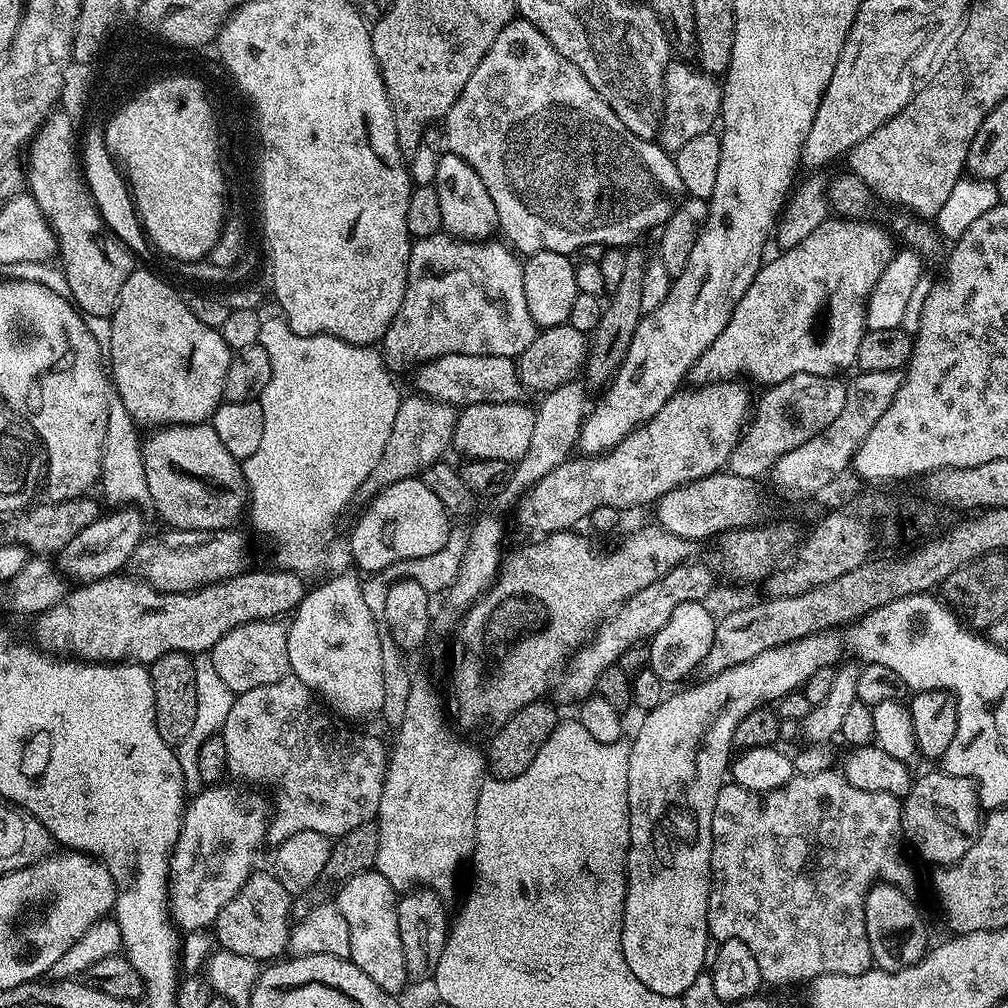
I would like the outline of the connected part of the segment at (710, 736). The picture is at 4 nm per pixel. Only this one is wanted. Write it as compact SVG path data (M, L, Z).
M812 632L804 638L798 638L794 642L786 642L782 646L774 646L774 650L762 650L762 654L750 658L748 662L738 662L734 666L730 666L721 672L709 675L708 680L704 680L701 684L696 684L693 688L684 688L681 692L665 695L663 702L654 710L643 713L642 719L644 721L640 724L640 729L636 732L636 737L631 737L630 740L630 778L628 779L628 813L630 814L630 846L628 847L628 866L626 869L626 883L628 889L626 890L626 898L624 899L624 921L622 922L622 954L626 958L626 966L630 966L630 970L634 974L634 978L638 978L638 982L642 982L642 986L647 986L648 989L654 990L654 994L662 994L663 996L675 996L677 998L683 996L684 992L694 978L698 978L700 972L705 971L706 961L709 959L710 952L707 952L708 944L710 945L710 937L708 935L708 903L710 902L710 886L712 885L712 819L714 818L714 802L718 798L718 790L726 783L726 777L730 772L730 757L733 755L734 749L732 746L732 735L738 726L738 722L742 722L742 718L746 718L746 714L763 709L765 706L775 705L777 700L782 699L786 694L803 689L806 678L810 678L810 674L814 674L814 670L825 667L826 660L824 660L824 639L825 633Z

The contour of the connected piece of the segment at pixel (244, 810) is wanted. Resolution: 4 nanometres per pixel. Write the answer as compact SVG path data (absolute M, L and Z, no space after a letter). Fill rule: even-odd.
M208 786L204 791L193 795L191 799L187 801L184 810L184 824L180 827L180 833L178 834L178 842L172 847L172 858L170 861L170 911L175 923L179 925L181 929L189 930L193 928L205 928L207 926L215 925L218 914L222 910L222 906L226 906L226 902L230 900L238 892L242 886L242 882L246 882L246 878L252 875L254 871L254 865L252 863L256 860L256 851L260 848L261 844L266 838L266 812L260 808L251 808L246 801L240 800L240 796L236 792L231 792L228 786Z

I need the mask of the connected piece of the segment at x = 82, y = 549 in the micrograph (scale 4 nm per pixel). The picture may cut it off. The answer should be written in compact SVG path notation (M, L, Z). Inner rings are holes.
M117 507L101 514L86 530L81 530L72 541L55 557L54 564L60 576L77 585L89 584L107 576L115 576L120 568L136 552L140 539L144 536L144 520L139 507Z

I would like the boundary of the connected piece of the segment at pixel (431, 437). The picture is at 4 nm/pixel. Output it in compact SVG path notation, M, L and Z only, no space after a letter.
M422 394L408 395L401 401L397 417L394 418L393 429L390 430L389 441L378 458L378 463L366 481L362 482L357 495L363 501L370 501L386 486L394 482L413 479L421 475L430 465L437 463L445 450L451 447L453 431L456 429L457 409L441 399L434 399Z

